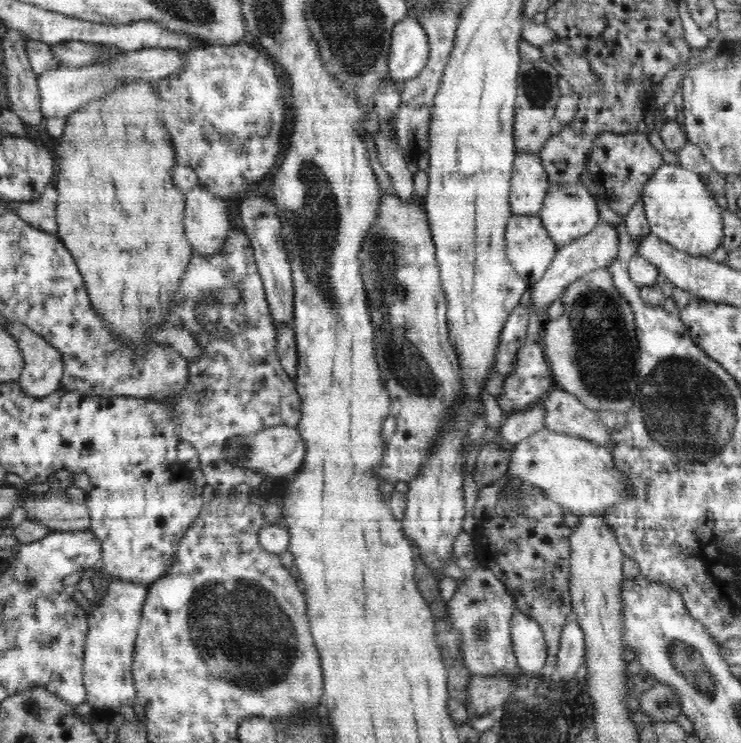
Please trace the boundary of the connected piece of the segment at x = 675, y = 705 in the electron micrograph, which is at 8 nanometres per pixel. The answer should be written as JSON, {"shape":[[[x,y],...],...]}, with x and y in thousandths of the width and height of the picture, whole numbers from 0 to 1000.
{"shape":[[[883,918],[879,927],[866,931],[864,956],[884,972],[911,972],[920,961],[915,933],[899,919]]]}

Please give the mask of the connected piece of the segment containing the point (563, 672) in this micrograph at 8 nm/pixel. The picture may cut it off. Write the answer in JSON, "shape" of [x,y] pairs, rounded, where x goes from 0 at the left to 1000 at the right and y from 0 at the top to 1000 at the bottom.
{"shape":[[[776,828],[767,830],[757,851],[748,907],[764,921],[776,914],[780,899],[789,891],[789,856]]]}

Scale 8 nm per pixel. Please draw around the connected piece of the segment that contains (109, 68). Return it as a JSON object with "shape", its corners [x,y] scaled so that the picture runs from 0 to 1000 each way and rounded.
{"shape":[[[194,65],[175,70],[159,69],[157,75],[143,86],[121,86],[119,89],[78,89],[51,101],[51,120],[55,137],[55,152],[61,159],[100,157],[104,148],[123,135],[136,133],[165,110],[216,110],[219,105],[229,105],[248,94],[246,69],[238,66]]]}

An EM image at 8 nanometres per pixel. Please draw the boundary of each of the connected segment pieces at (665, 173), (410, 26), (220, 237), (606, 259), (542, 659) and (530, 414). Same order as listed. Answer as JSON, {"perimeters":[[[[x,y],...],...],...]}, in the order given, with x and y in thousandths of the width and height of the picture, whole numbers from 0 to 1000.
{"perimeters":[[[[893,219],[874,238],[865,256],[865,271],[879,315],[912,336],[945,346],[973,331],[976,281],[953,254],[946,236],[922,226],[919,221]]],[[[559,22],[534,30],[526,48],[524,100],[534,110],[561,105],[575,89],[580,63],[572,36]]],[[[270,248],[250,261],[250,316],[260,339],[286,345],[308,318],[310,296],[302,268]]],[[[825,300],[806,301],[799,312],[767,326],[761,331],[752,334],[750,342],[742,353],[734,371],[723,380],[723,384],[715,385],[718,417],[727,420],[738,417],[756,397],[779,374],[788,371],[799,363],[818,361],[829,347],[834,345],[834,310]]],[[[696,818],[688,832],[688,853],[699,896],[711,908],[726,908],[737,894],[737,863],[730,843]]],[[[730,540],[706,550],[682,559],[676,573],[680,592],[694,599],[730,581],[737,573],[735,549]]]]}

